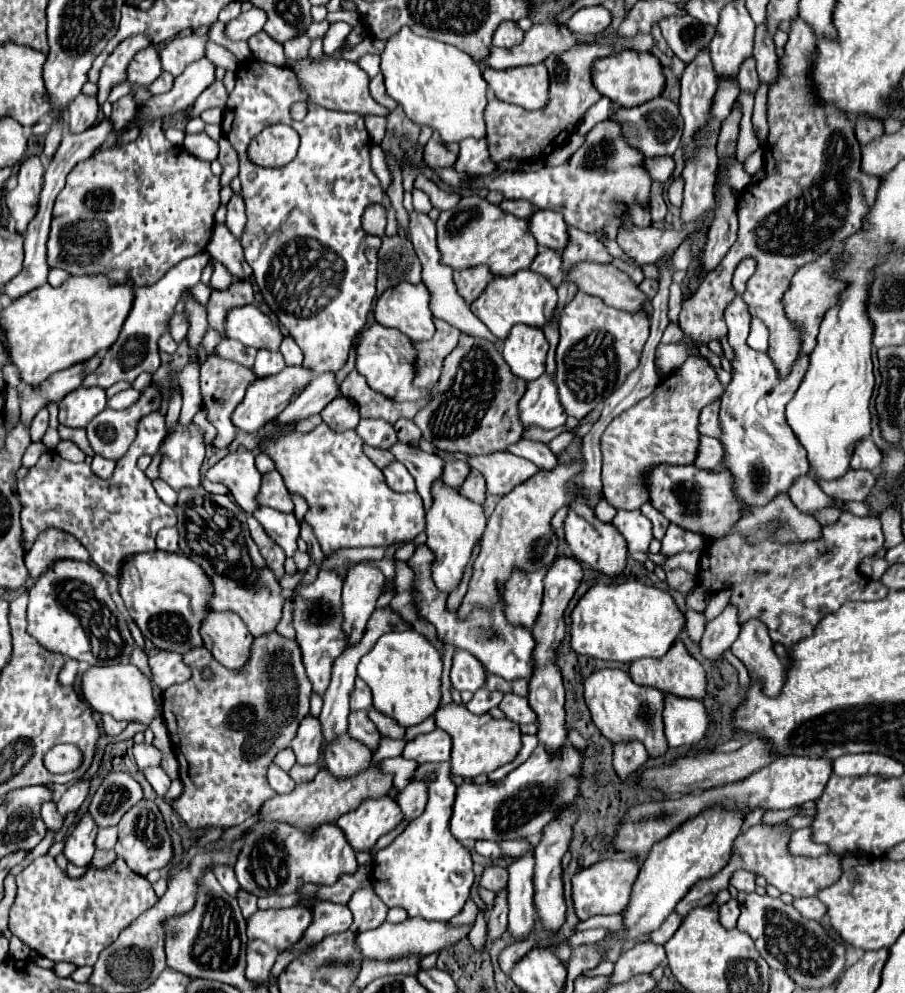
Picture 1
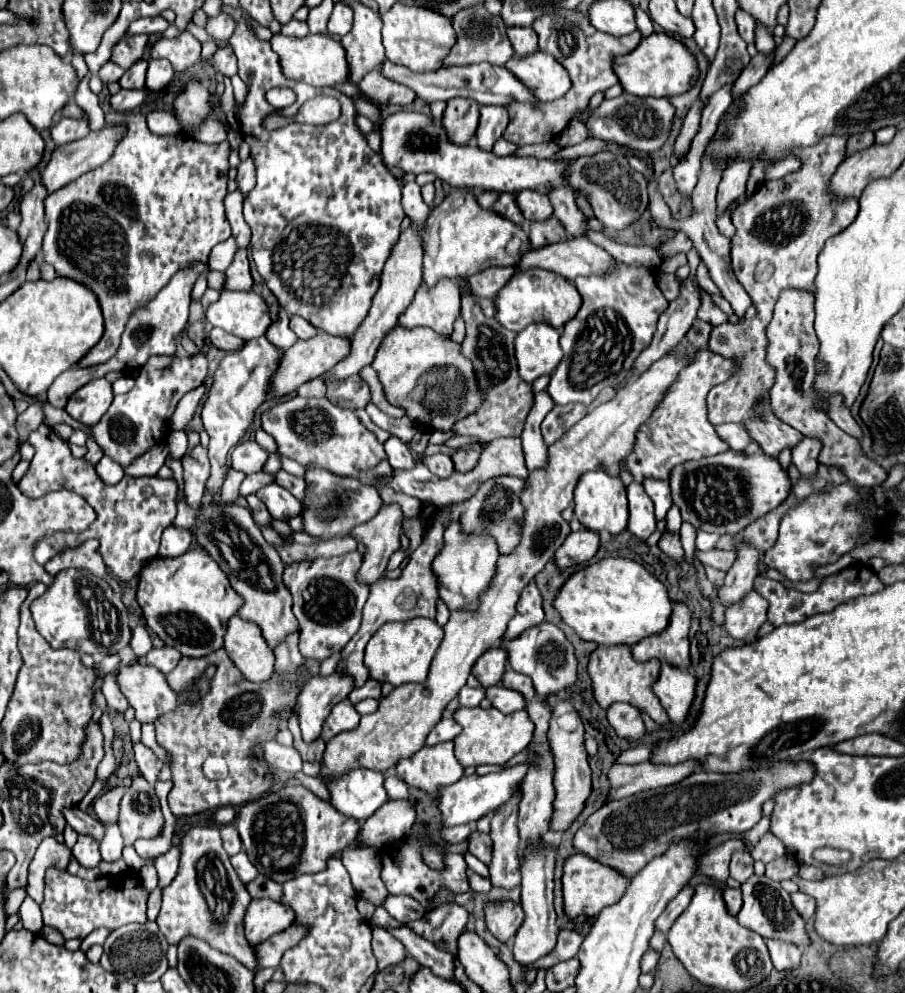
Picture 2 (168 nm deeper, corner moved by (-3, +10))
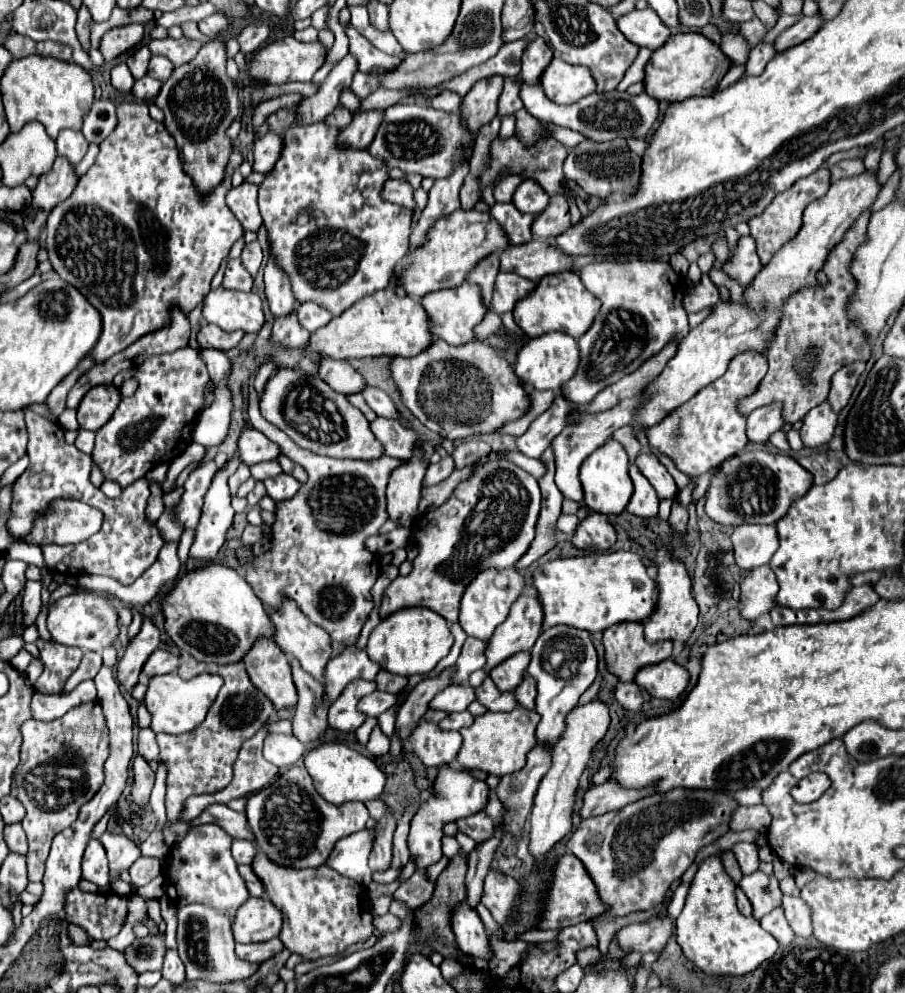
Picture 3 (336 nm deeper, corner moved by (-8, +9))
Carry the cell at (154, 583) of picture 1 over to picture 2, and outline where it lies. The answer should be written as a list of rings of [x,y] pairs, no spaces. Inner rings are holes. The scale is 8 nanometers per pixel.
[[[188,550],[176,558],[156,556],[138,574],[136,600],[146,624],[184,656],[206,656],[222,648],[224,626],[240,608],[240,596],[232,590],[220,566],[198,550]]]

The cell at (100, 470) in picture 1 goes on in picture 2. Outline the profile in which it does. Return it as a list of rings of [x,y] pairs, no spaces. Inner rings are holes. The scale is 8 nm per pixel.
[[[102,456],[102,460],[96,464],[96,472],[106,484],[116,484],[124,476],[122,466],[118,462],[112,462],[112,458],[108,456]]]

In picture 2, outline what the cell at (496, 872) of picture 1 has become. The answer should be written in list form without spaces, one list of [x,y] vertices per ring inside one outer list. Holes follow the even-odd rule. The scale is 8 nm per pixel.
[[[472,832],[468,840],[470,840],[468,852],[488,866],[490,860],[492,860],[492,840],[490,840],[490,836],[480,834],[480,832]]]

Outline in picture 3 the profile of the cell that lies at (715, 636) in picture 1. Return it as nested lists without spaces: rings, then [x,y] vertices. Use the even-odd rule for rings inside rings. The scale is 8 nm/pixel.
[[[737,525],[731,541],[739,567],[759,567],[761,563],[769,563],[779,547],[775,525]]]

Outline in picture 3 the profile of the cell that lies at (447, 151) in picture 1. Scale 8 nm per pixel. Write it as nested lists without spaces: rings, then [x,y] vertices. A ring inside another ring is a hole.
[[[491,75],[477,81],[463,97],[461,117],[471,131],[479,131],[497,115],[497,101],[503,91],[503,75]]]

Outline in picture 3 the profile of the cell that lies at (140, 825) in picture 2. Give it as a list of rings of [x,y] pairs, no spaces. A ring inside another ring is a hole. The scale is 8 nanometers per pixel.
[[[137,755],[133,761],[133,773],[135,773],[135,783],[133,783],[133,807],[139,811],[145,811],[145,805],[149,803],[149,795],[155,783],[155,773],[149,767],[149,763]]]

